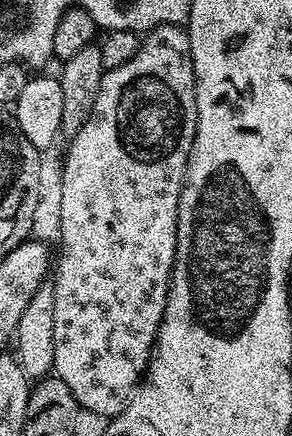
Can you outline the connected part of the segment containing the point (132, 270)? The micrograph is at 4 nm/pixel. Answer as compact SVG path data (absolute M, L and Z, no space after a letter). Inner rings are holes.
M160 24L157 28L152 29L143 37L142 43L139 45L137 52L129 61L123 62L114 69L105 71L102 78L102 86L98 90L98 98L94 102L94 110L90 114L90 118L86 120L82 126L82 130L78 130L78 134L71 137L68 148L68 154L64 158L64 169L60 172L60 248L64 253L59 253L58 263L54 268L54 362L52 363L54 375L62 382L66 382L66 386L70 386L70 394L74 394L74 398L80 404L81 409L85 413L93 412L96 416L104 416L103 418L111 418L120 413L123 408L128 405L128 399L135 392L137 384L141 383L142 377L148 370L148 359L152 357L152 350L156 343L156 335L160 332L160 323L164 317L166 310L166 302L168 301L168 291L170 290L170 278L174 270L174 258L176 257L176 243L178 242L178 204L180 195L182 194L182 186L184 185L184 175L186 174L186 166L190 158L190 146L194 146L194 134L196 133L196 79L194 78L194 66L190 58L190 38L187 31L183 27L175 24Z

